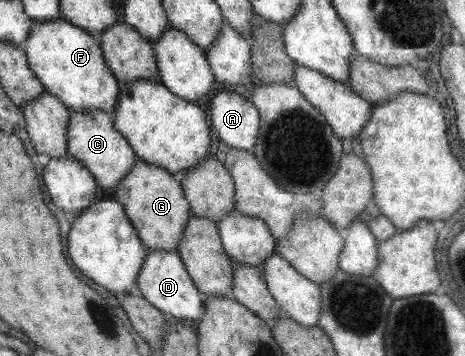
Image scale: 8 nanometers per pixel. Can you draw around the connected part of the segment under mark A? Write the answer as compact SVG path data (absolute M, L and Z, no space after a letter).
M221 88L219 93L206 103L206 107L217 140L221 139L229 148L253 151L258 143L262 121L252 102L234 91Z

